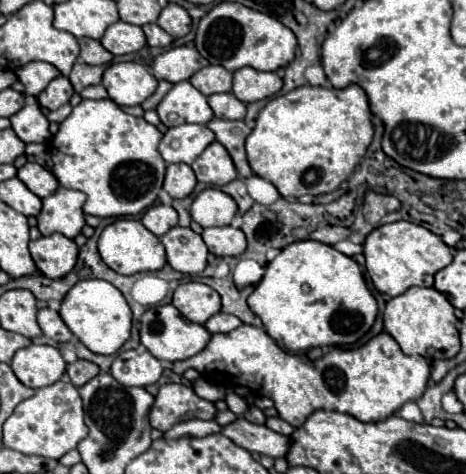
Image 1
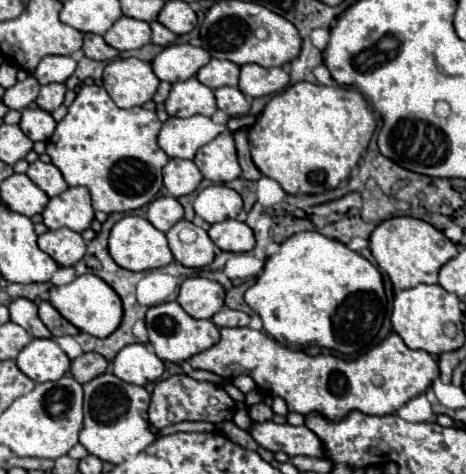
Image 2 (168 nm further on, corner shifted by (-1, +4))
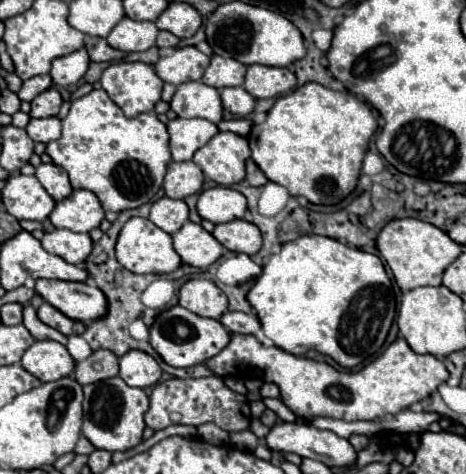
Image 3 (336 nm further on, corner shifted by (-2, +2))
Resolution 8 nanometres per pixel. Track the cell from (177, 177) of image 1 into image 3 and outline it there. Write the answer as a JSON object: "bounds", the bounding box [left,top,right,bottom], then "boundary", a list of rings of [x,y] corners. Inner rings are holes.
{"bounds":[164,161,204,199],"boundary":[[[172,161],[164,177],[164,191],[172,199],[184,199],[188,195],[198,193],[202,189],[202,183],[204,183],[204,175],[196,163]]]}

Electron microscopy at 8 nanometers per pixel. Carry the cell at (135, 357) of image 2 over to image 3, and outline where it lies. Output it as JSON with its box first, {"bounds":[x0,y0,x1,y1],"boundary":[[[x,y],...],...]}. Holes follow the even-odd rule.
{"bounds":[120,351,162,387],"boundary":[[[128,351],[120,357],[120,373],[130,387],[150,387],[160,381],[162,369],[154,357],[144,351]]]}

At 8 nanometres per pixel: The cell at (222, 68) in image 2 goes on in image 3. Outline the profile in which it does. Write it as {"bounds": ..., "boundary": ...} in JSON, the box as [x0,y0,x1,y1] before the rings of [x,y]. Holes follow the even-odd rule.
{"bounds":[202,55,246,89],"boundary":[[[212,55],[212,61],[210,61],[208,69],[204,71],[202,81],[214,89],[238,87],[244,83],[244,75],[246,75],[246,65],[242,65],[230,57]]]}

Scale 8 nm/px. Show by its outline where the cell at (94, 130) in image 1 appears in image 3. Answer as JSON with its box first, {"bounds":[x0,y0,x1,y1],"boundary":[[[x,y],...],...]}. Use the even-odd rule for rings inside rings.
{"bounds":[46,89,170,213],"boundary":[[[94,89],[88,95],[72,101],[70,113],[62,119],[60,139],[50,141],[46,145],[46,153],[52,157],[56,165],[68,171],[72,189],[92,191],[100,199],[104,211],[114,211],[114,213],[150,203],[154,195],[160,191],[166,167],[170,163],[166,125],[156,117],[156,113],[140,113],[128,119],[122,113],[122,109],[102,89]]]}

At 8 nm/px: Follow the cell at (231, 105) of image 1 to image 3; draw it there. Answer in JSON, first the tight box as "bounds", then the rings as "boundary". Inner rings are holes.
{"bounds":[220,87,256,115],"boundary":[[[224,87],[220,89],[222,105],[232,115],[250,115],[256,107],[256,99],[244,87]]]}

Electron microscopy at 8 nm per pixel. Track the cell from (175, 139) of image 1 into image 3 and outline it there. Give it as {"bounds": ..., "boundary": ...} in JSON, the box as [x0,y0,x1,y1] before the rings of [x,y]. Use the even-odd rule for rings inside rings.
{"bounds":[168,119,218,161],"boundary":[[[172,119],[168,121],[170,135],[170,153],[174,161],[190,161],[198,147],[204,147],[218,127],[206,119]]]}

